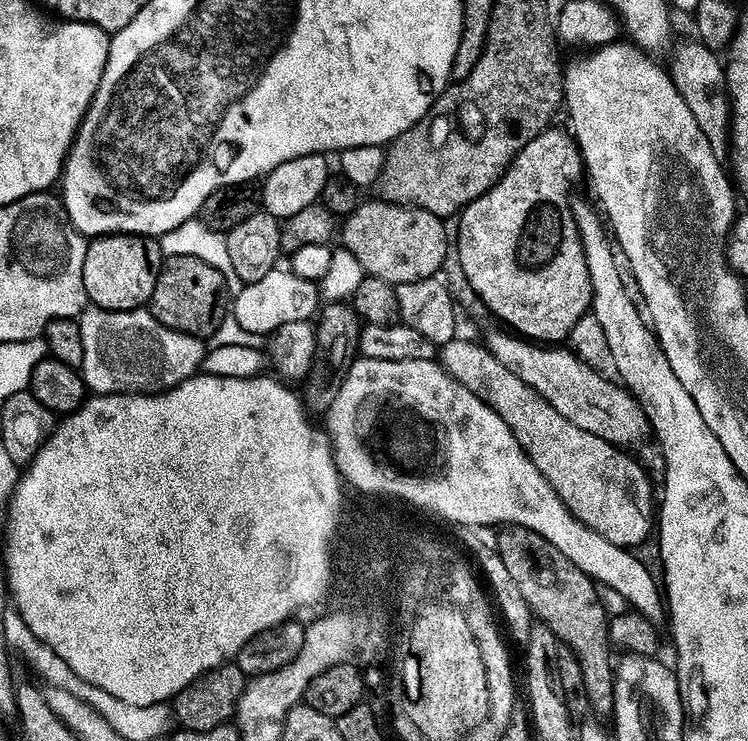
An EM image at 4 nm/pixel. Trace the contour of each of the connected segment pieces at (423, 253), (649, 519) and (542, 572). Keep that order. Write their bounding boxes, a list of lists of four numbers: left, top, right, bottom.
[[338,198,450,286],[488,362,654,549],[494,524,616,718]]

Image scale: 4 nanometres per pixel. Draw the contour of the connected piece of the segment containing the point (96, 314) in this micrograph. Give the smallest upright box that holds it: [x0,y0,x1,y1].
[78,306,205,394]

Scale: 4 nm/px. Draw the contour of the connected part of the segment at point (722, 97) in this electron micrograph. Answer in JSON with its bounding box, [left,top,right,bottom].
[670,39,732,157]

